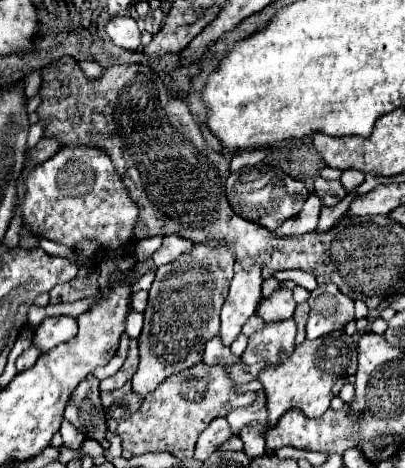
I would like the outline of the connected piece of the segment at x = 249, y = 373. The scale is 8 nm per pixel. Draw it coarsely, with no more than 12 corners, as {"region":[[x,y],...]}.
{"region":[[238,361],[230,367],[236,383],[256,379],[264,363],[246,365]]}

